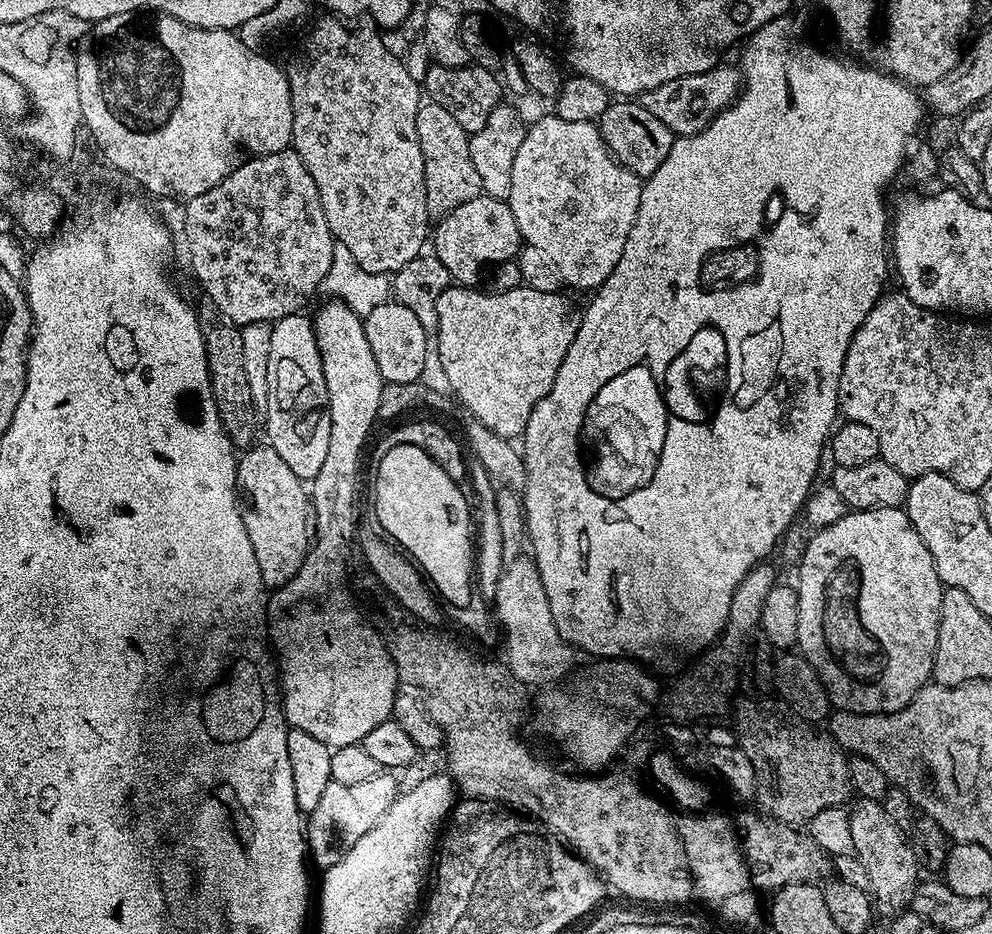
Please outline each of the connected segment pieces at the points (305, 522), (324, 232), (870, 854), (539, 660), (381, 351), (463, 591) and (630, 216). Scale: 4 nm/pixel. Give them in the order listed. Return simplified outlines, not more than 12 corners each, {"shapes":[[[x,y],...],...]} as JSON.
{"shapes":[[[267,442],[239,453],[236,483],[265,589],[310,547],[305,481]],[[291,150],[187,197],[184,252],[236,326],[299,313],[334,241]],[[883,803],[850,812],[852,852],[867,887],[903,909],[918,865]],[[535,559],[505,563],[494,614],[523,685],[557,683],[574,648]],[[406,306],[363,317],[385,384],[414,384],[430,334]],[[417,444],[376,468],[376,517],[441,601],[474,584],[474,512]],[[593,121],[524,133],[507,201],[567,287],[622,258],[641,177]]]}

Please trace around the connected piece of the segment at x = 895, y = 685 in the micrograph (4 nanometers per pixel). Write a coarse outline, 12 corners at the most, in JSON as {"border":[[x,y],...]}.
{"border":[[904,508],[800,560],[799,651],[837,709],[932,680],[945,585]]}

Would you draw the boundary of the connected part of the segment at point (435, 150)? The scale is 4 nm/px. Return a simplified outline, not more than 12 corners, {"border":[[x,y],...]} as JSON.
{"border":[[421,103],[426,210],[450,214],[481,195],[470,134]]}

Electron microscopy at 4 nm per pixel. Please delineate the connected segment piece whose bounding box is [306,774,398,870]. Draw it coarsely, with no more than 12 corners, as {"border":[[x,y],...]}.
{"border":[[395,775],[326,786],[306,820],[308,851],[334,866],[390,810]]}

